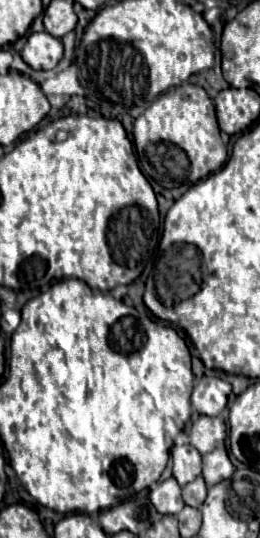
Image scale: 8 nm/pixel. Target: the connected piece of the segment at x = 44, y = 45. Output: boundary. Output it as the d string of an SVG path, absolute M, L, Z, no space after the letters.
M37 32L27 38L21 50L21 58L33 70L51 70L63 58L63 44L47 32Z

